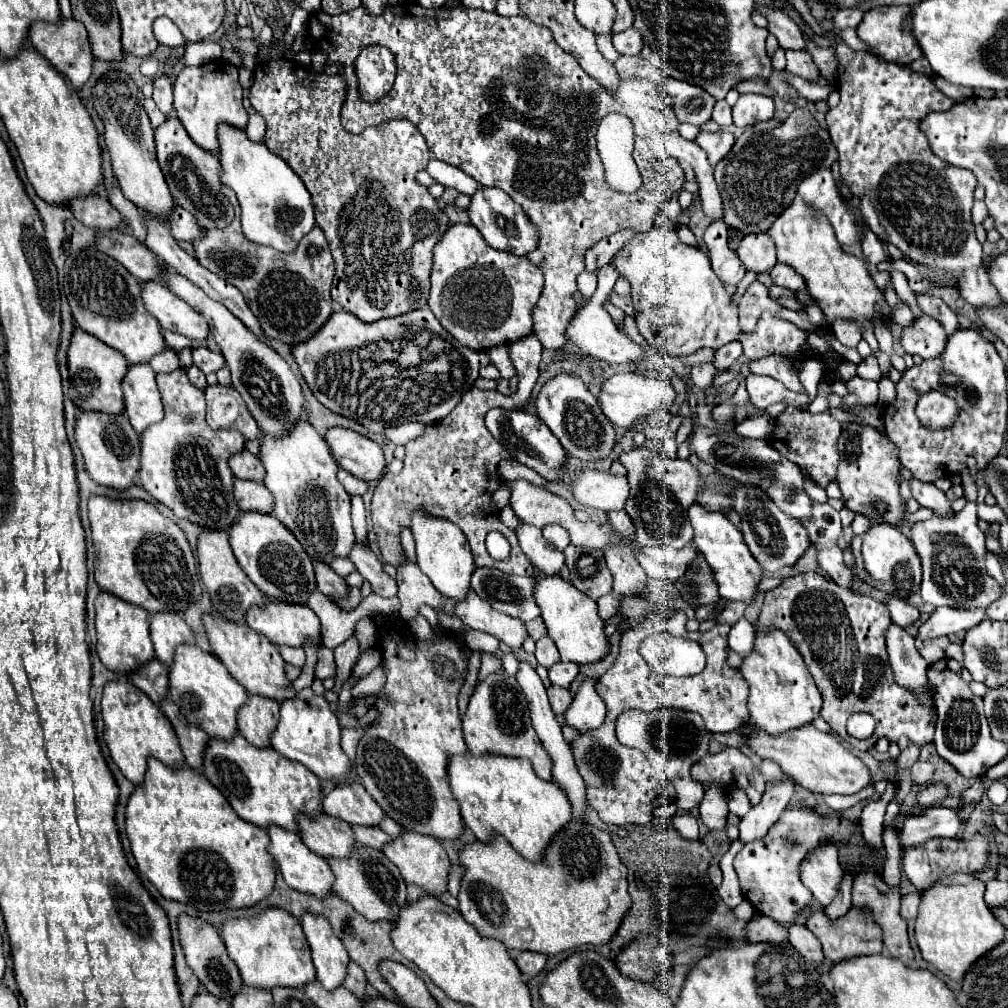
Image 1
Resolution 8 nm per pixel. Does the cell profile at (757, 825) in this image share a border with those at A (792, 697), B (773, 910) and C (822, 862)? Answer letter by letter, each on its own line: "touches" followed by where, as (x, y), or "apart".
A: apart
B: touches (769, 828)
C: apart

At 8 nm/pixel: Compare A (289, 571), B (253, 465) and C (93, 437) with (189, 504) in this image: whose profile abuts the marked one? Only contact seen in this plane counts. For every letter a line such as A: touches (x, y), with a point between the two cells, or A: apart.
A: touches (235, 521)
B: touches (228, 462)
C: touches (139, 459)

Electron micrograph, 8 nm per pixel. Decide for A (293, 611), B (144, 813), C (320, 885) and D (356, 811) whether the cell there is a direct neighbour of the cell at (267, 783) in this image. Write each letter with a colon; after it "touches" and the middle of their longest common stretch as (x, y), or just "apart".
A: apart
B: touches (229, 802)
C: touches (283, 828)
D: touches (323, 807)

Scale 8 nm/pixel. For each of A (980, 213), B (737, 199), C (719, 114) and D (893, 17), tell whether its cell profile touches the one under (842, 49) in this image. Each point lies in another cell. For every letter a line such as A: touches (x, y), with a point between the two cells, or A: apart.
A: touches (971, 215)
B: touches (832, 142)
C: apart
D: touches (888, 60)

